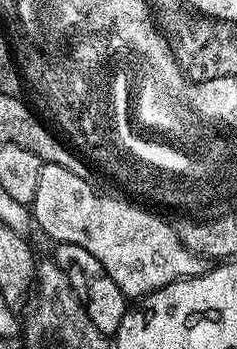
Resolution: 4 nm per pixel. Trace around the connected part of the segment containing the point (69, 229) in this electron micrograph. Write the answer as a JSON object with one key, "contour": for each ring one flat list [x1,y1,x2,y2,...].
{"contour":[[42,164,39,171,39,187,35,190,35,199,31,206,32,220,53,240,53,243,74,245,83,247,83,251,91,251,91,255,99,259,103,271,111,275,111,279,115,279,119,291,126,299,140,299,156,289,181,281,184,277,198,277,205,272,206,258,188,249,179,239,172,224,168,225,163,218,140,209,145,207,132,200,120,201,117,197,104,197,103,194,96,193,93,187,90,182,79,179,79,175,67,171,67,167]]}

